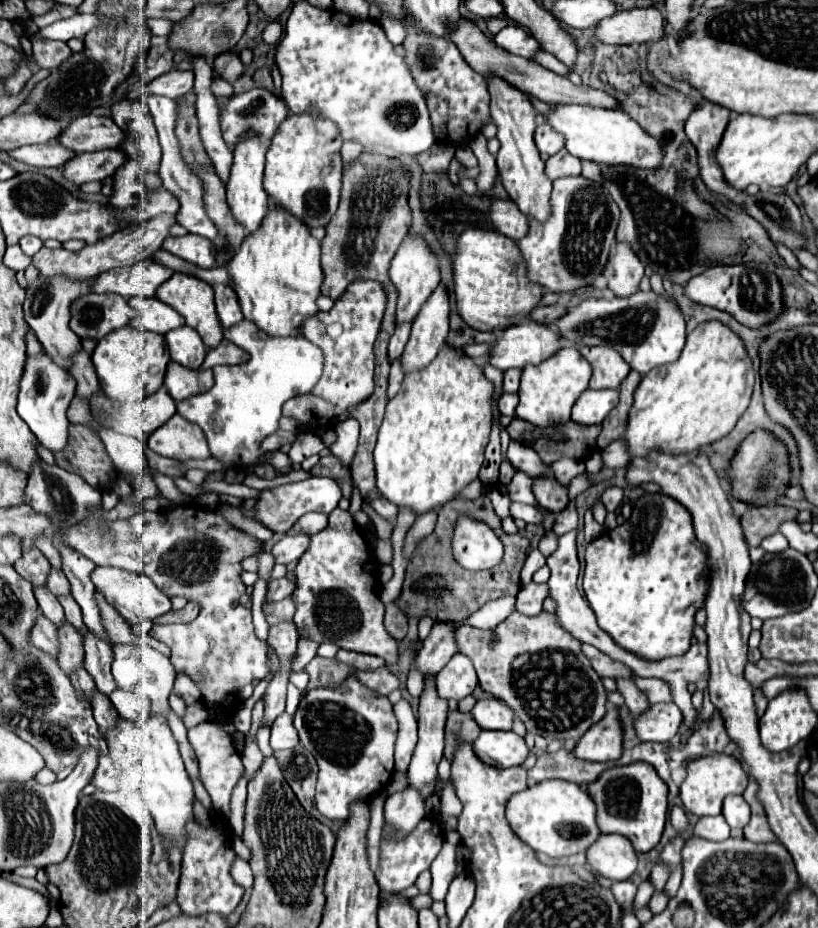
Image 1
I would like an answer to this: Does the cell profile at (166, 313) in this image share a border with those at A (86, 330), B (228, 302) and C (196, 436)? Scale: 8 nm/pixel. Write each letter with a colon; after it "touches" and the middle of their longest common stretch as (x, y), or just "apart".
A: touches (132, 307)
B: apart
C: apart

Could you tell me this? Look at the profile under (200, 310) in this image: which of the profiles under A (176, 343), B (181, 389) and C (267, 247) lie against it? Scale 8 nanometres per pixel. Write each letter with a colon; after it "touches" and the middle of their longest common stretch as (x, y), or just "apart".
A: touches (198, 335)
B: apart
C: touches (195, 276)

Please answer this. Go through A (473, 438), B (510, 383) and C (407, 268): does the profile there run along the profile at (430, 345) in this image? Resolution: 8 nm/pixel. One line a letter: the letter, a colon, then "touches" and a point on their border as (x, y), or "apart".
A: touches (427, 363)
B: apart
C: touches (426, 300)

